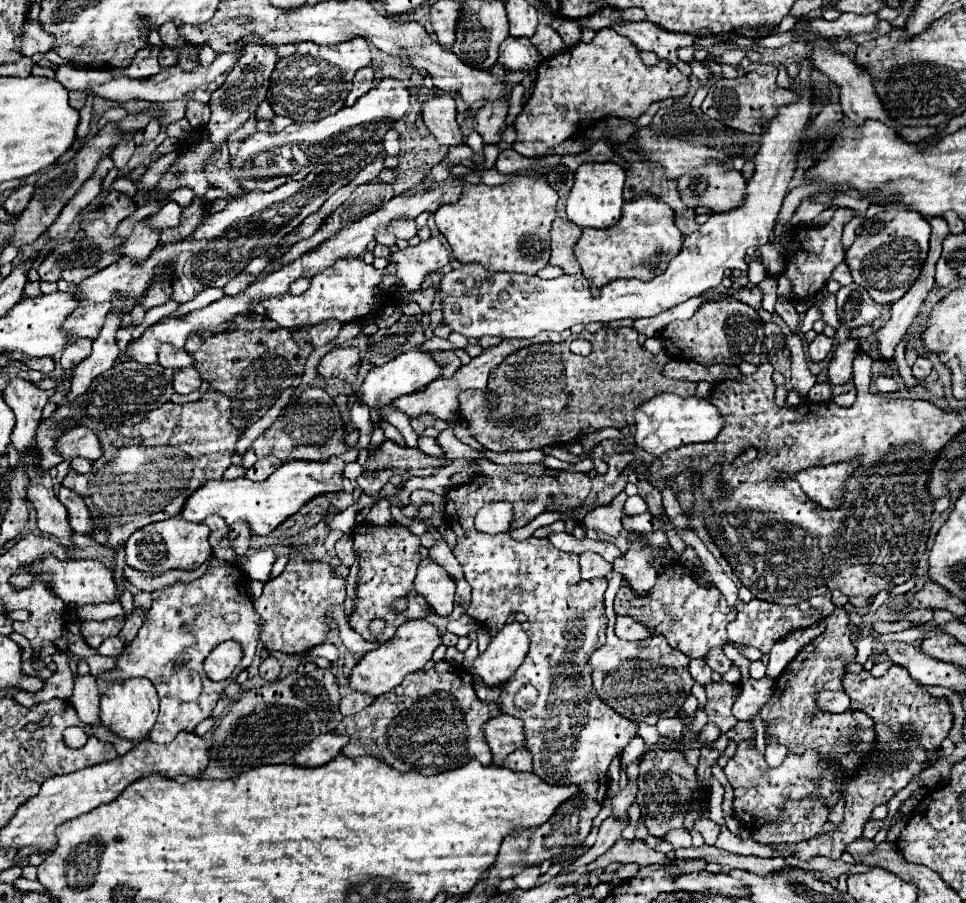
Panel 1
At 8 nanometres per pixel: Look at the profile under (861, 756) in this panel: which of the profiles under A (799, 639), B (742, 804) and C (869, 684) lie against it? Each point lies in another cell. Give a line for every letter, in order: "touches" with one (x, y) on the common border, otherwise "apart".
A: touches (802, 648)
B: touches (819, 759)
C: touches (874, 725)

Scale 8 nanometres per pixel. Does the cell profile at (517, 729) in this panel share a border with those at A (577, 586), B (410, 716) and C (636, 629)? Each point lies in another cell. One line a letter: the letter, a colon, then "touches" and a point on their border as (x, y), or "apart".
A: touches (523, 723)
B: touches (486, 739)
C: apart

